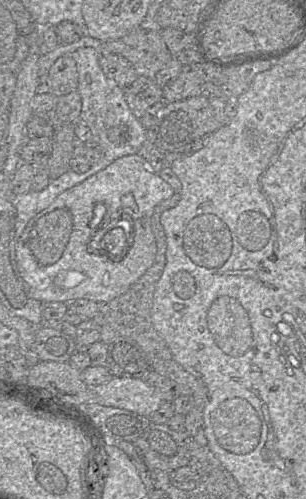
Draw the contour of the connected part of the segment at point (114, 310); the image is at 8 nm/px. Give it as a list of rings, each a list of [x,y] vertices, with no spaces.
[[[174,194],[171,198],[163,201],[155,207],[151,218],[152,230],[155,230],[160,249],[157,249],[155,260],[152,266],[145,272],[139,280],[133,284],[127,292],[113,299],[112,301],[102,304],[101,311],[107,322],[117,333],[117,336],[123,336],[132,339],[140,347],[149,361],[152,370],[173,380],[180,388],[180,395],[188,395],[193,398],[194,405],[202,404],[204,414],[204,388],[201,383],[190,373],[178,364],[169,350],[164,339],[157,333],[152,323],[153,295],[157,282],[162,276],[166,265],[167,242],[161,225],[161,214],[175,207],[180,201],[180,194]]]

